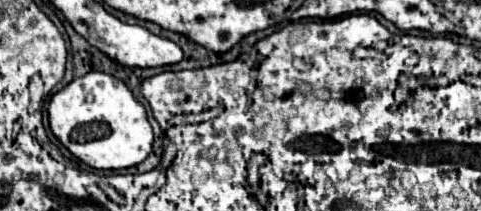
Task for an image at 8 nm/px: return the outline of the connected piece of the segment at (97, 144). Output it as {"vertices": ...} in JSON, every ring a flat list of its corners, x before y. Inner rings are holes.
{"vertices":[[91,71,73,79,49,101,49,127,53,135,85,165,93,169,127,169,139,165,153,147,153,131,145,107,135,101,123,81]]}

